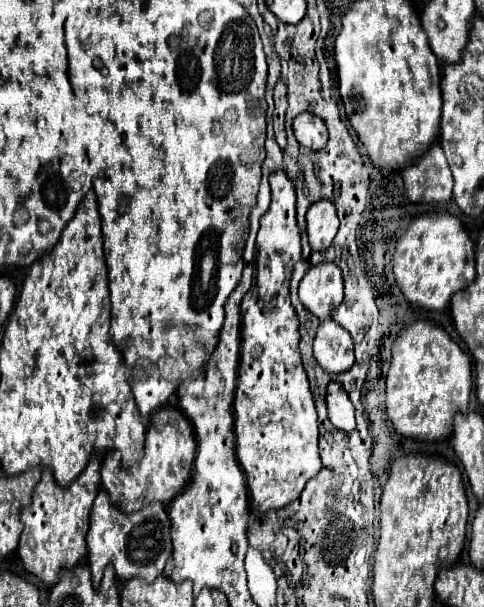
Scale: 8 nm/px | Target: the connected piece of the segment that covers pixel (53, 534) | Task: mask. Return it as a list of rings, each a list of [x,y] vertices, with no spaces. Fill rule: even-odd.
[[[99,456],[89,458],[85,470],[67,488],[59,486],[53,478],[53,472],[45,468],[39,484],[31,494],[31,504],[19,514],[21,522],[25,524],[25,530],[21,534],[17,552],[23,560],[23,566],[49,586],[57,582],[61,568],[73,568],[73,564],[83,562],[87,556],[85,536],[89,530],[89,510],[101,486],[99,464]],[[31,512],[37,514],[37,518],[29,518]]]

